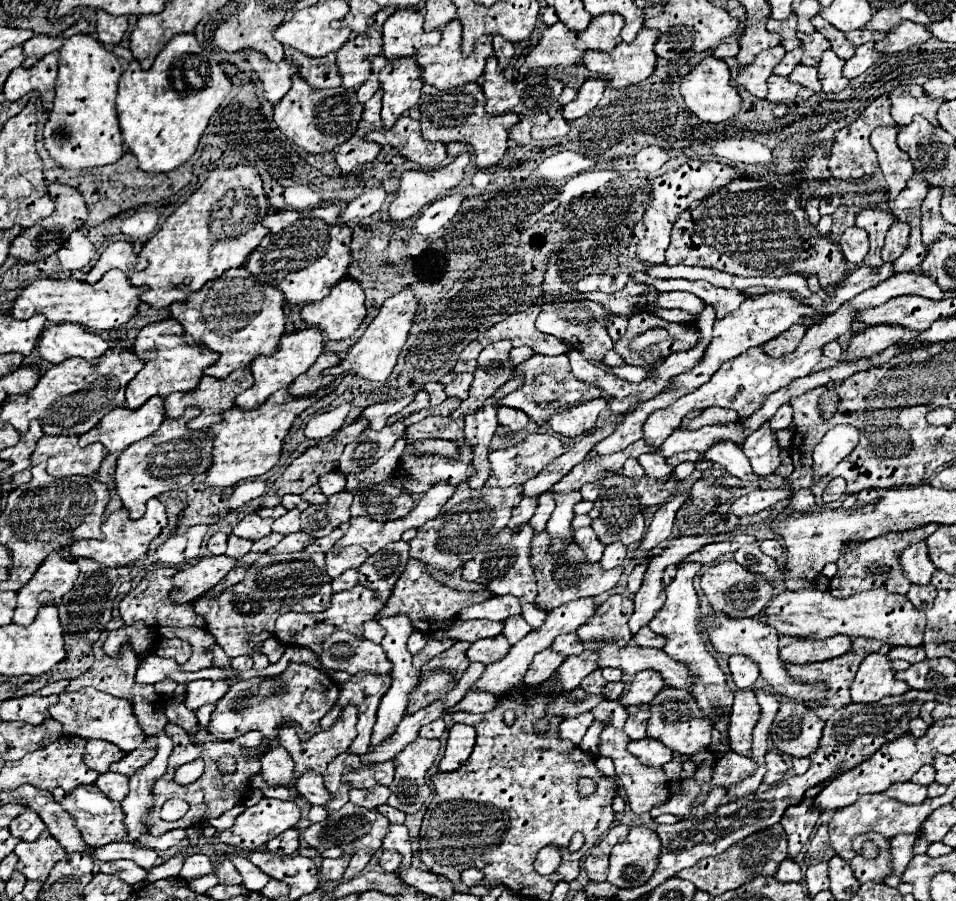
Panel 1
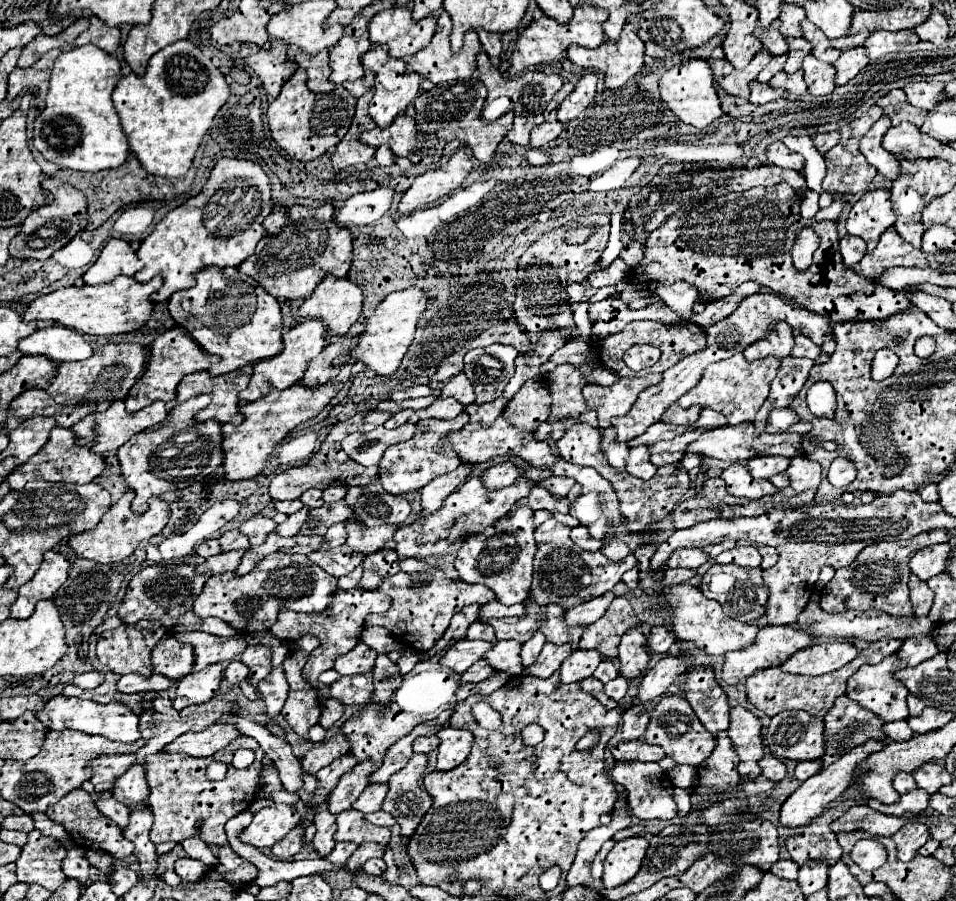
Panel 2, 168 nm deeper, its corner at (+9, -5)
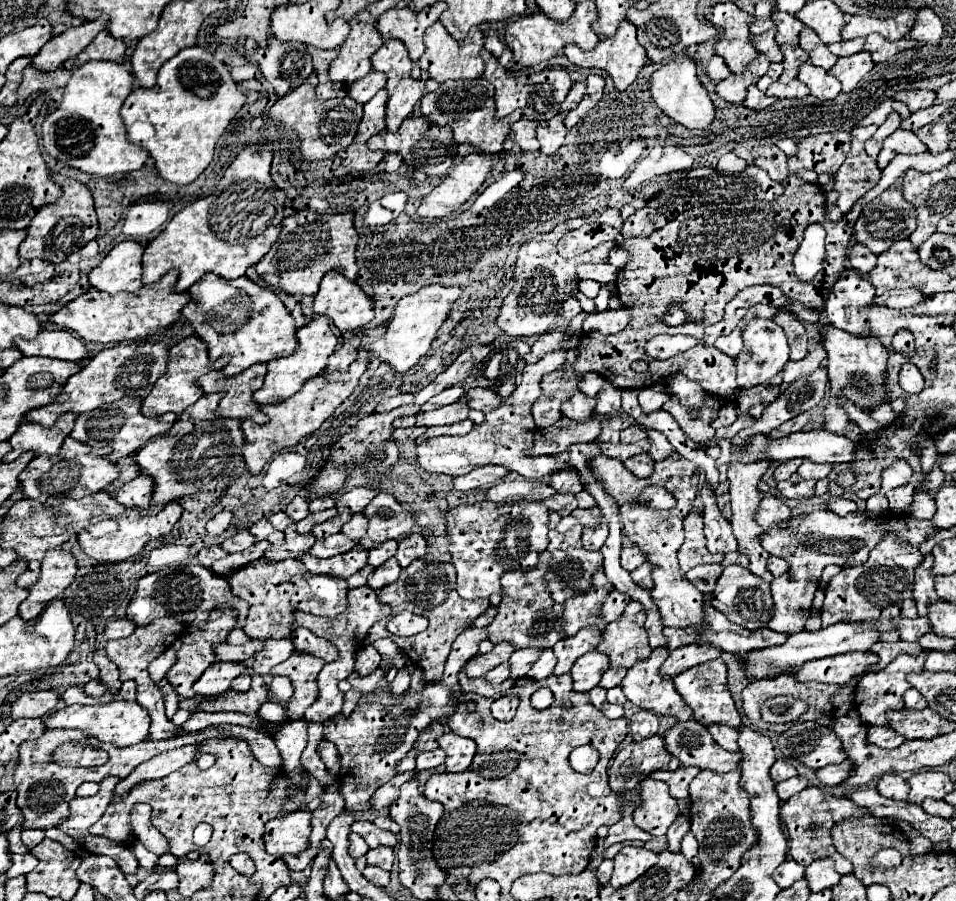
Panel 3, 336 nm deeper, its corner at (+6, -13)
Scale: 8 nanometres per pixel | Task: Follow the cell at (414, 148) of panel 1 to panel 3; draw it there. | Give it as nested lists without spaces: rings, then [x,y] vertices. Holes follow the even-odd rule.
[[[408,117],[408,119],[402,121],[398,131],[394,131],[394,133],[382,131],[382,133],[370,137],[370,141],[368,141],[370,151],[394,151],[394,153],[400,153],[404,157],[406,165],[410,165],[414,169],[422,169],[426,175],[438,175],[438,177],[442,177],[452,167],[456,147],[458,147],[458,143],[452,141],[450,129],[430,125],[430,121],[424,121],[424,117],[416,117],[416,119]]]

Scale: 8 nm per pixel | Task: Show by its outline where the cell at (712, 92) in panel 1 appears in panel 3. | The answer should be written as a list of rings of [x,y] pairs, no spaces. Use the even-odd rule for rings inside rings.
[[[676,57],[656,69],[650,77],[650,95],[664,115],[688,129],[706,129],[714,121],[714,105],[706,89],[700,85],[700,79],[696,75],[696,63],[690,57]]]

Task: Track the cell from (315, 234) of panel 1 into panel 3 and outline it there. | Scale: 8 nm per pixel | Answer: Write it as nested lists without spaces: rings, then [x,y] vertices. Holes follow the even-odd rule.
[[[296,211],[282,221],[278,241],[254,269],[270,287],[280,287],[292,295],[316,295],[318,285],[328,271],[340,271],[348,279],[356,279],[356,243],[358,233],[354,229],[354,213],[324,215],[316,211]]]

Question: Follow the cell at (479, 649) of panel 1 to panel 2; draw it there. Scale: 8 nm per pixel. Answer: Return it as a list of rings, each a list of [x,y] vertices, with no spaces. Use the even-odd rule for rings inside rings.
[[[495,641],[483,659],[497,671],[521,675],[523,665],[521,665],[519,651],[521,651],[521,645],[517,641]]]

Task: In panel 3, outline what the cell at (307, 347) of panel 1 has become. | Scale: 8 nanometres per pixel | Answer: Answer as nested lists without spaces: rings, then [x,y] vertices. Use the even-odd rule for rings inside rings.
[[[316,317],[308,325],[300,327],[298,329],[298,349],[290,357],[274,359],[268,363],[268,373],[266,373],[264,385],[260,391],[254,393],[254,401],[258,401],[260,405],[266,405],[266,403],[280,403],[280,401],[286,401],[288,397],[292,397],[296,391],[302,389],[304,381],[320,375],[326,369],[328,357],[334,353],[336,343],[338,341],[336,341],[336,335],[332,333],[328,317]]]

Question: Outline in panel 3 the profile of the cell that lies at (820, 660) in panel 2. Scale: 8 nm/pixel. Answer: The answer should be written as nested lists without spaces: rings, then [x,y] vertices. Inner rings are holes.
[[[852,651],[834,657],[824,657],[816,661],[808,661],[802,665],[800,673],[796,675],[798,681],[820,681],[832,685],[852,683],[854,679],[862,677],[870,665],[878,663],[878,655],[872,651]]]

